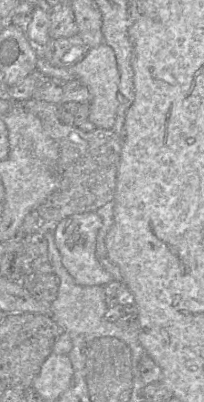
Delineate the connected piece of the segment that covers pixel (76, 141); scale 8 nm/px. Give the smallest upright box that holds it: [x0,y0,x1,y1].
[17,98,123,222]

